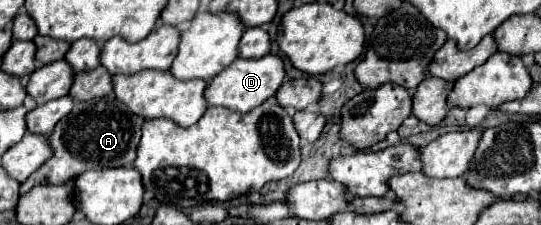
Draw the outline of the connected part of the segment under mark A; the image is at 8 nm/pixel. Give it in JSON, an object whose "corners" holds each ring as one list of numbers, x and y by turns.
{"corners":[[114,95,76,103,48,135,52,157,40,167,40,185,64,185,88,169,132,167,142,123,144,119,134,115,124,103,114,99]]}

